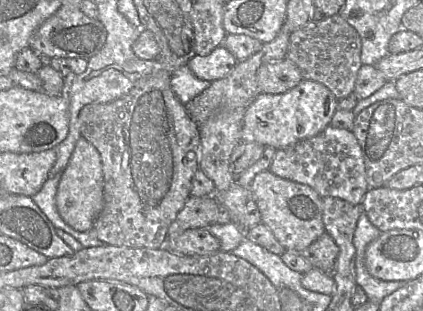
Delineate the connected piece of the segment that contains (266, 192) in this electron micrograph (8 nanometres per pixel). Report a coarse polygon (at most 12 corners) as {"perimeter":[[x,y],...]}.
{"perimeter":[[265,170],[250,198],[286,251],[325,232],[322,197]]}

